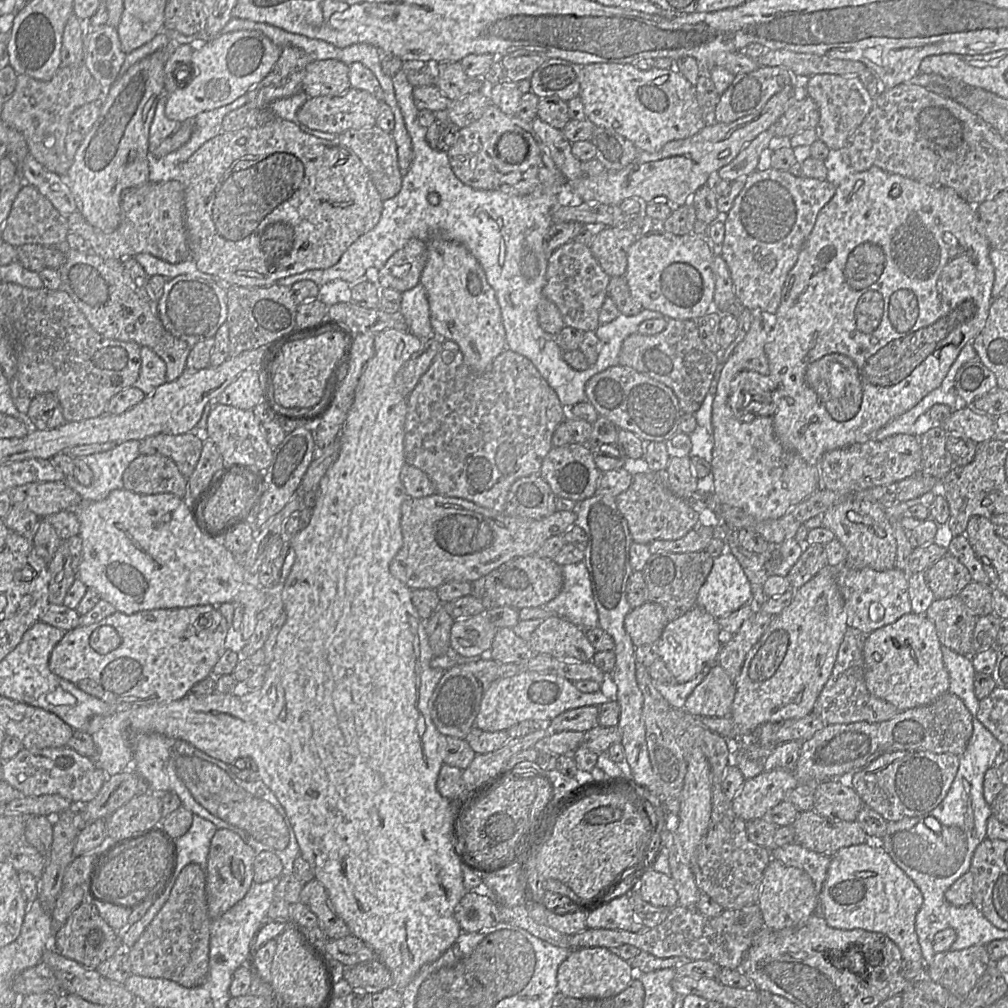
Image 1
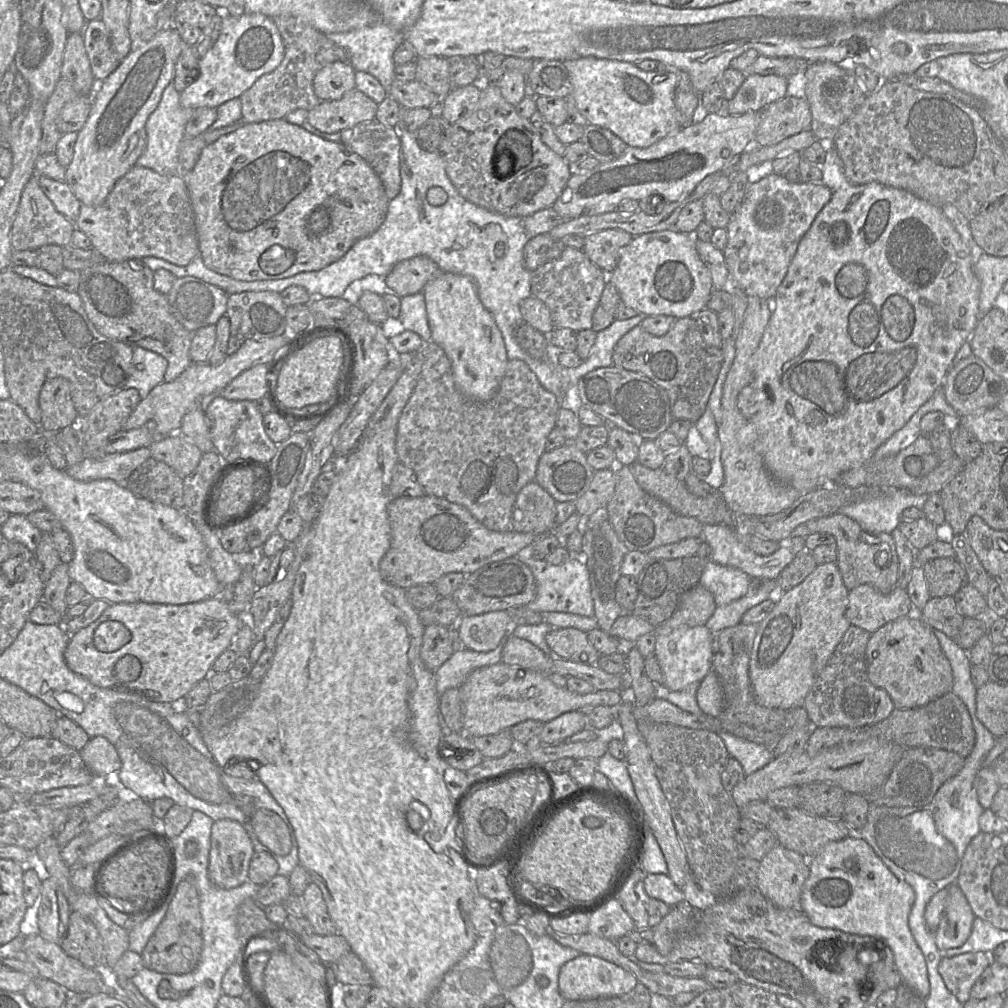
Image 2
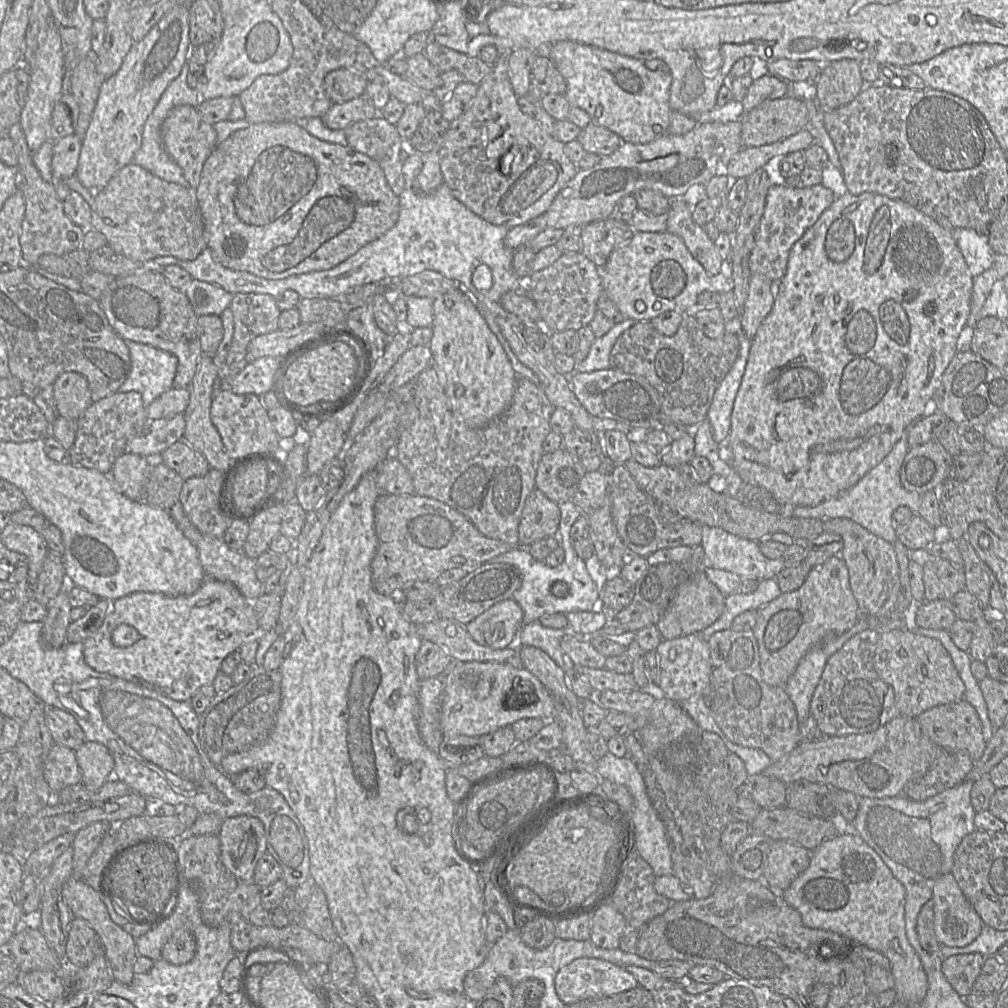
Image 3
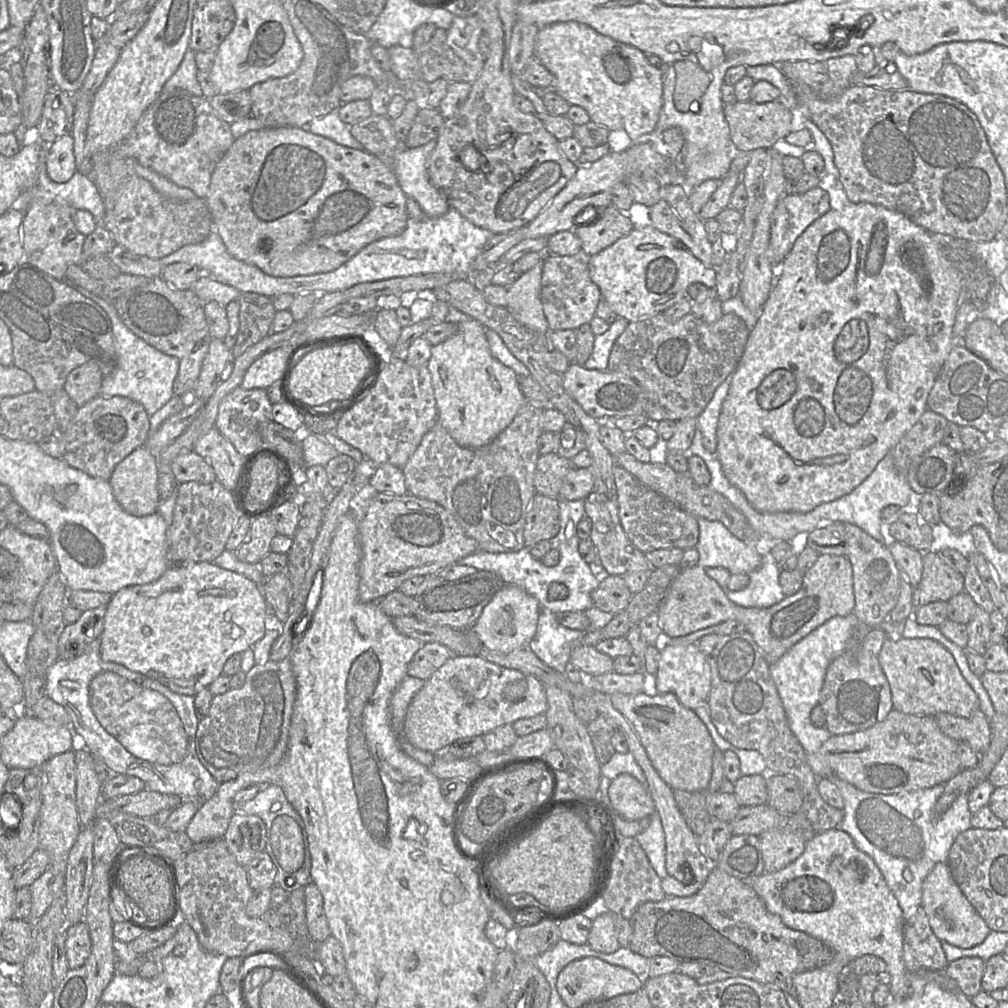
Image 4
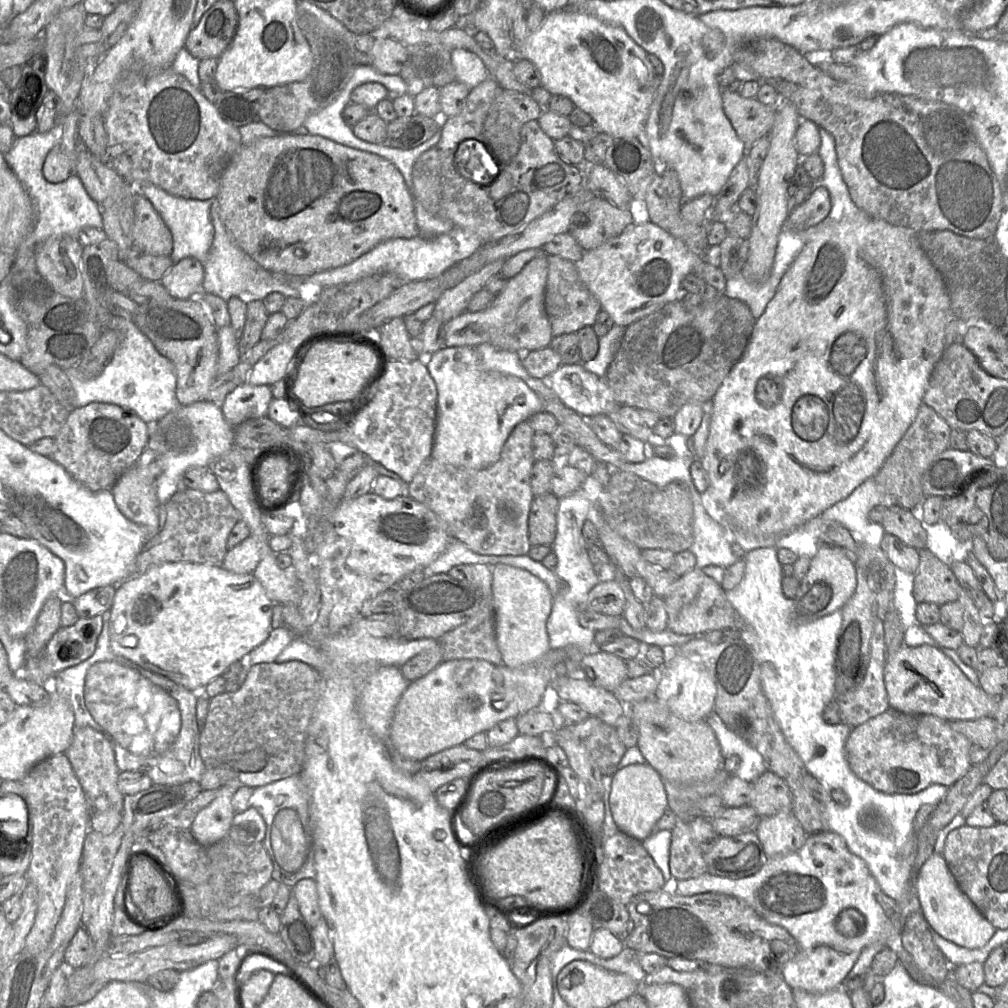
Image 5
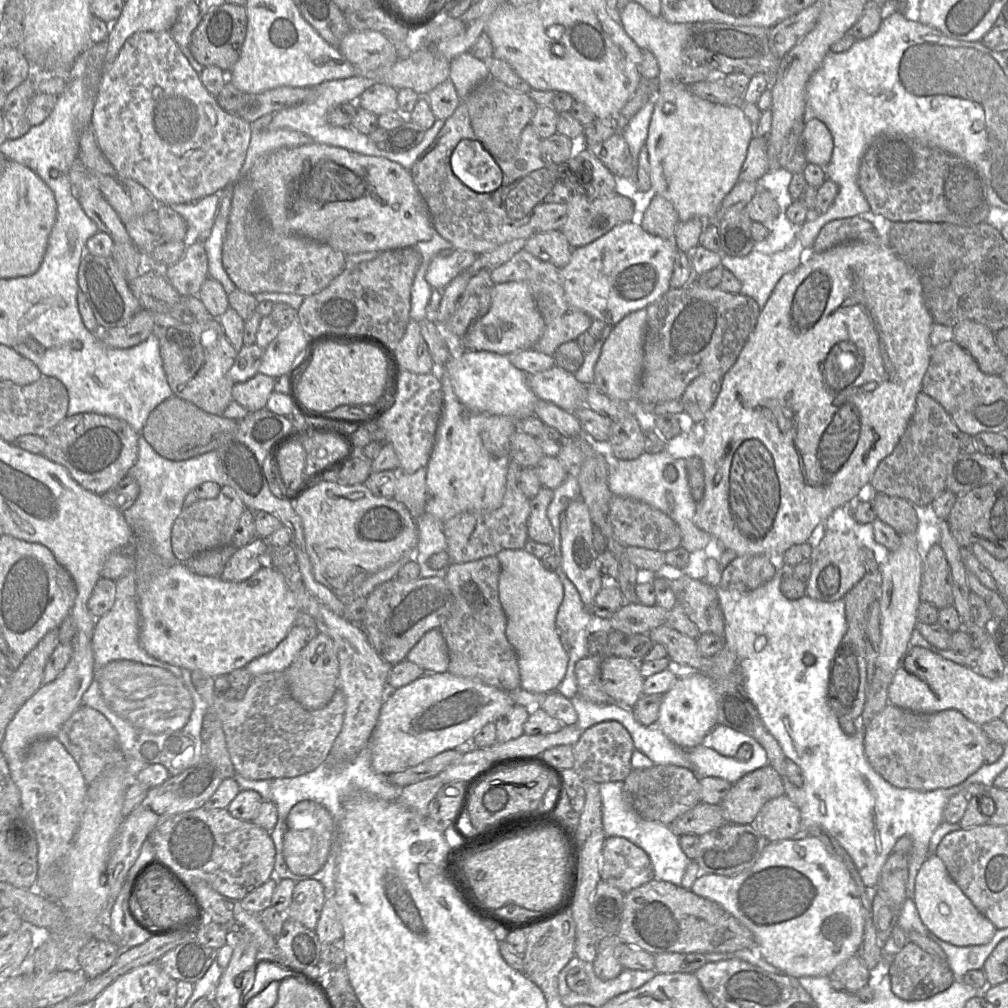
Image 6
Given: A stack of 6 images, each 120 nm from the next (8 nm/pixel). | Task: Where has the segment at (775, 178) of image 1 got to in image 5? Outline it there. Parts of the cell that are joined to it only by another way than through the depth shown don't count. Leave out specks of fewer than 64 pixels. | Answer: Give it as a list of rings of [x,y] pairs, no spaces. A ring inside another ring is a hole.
[[[817,186],[804,203],[790,209],[783,229],[807,230],[823,221],[829,215],[830,209],[831,201],[828,190],[823,186]]]

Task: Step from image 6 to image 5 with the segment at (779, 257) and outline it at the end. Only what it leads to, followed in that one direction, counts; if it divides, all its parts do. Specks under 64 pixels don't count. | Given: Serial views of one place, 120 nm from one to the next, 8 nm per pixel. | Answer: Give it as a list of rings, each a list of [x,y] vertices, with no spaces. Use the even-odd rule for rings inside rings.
[[[774,268],[771,269],[768,278],[761,284],[751,284],[741,273],[738,273],[726,281],[723,295],[746,303],[754,319],[757,320],[774,297],[780,281],[777,280],[777,274],[774,274]]]

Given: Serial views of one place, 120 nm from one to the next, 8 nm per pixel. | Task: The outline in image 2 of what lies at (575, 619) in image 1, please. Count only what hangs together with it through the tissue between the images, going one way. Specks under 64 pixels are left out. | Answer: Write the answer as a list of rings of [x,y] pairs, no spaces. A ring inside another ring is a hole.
[[[526,547],[517,553],[515,558],[529,567],[535,579],[537,592],[534,600],[526,606],[529,610],[539,613],[563,612],[594,617],[589,573],[586,565],[579,560],[579,557],[571,555],[563,564],[552,565],[546,560],[531,558],[531,547]]]

